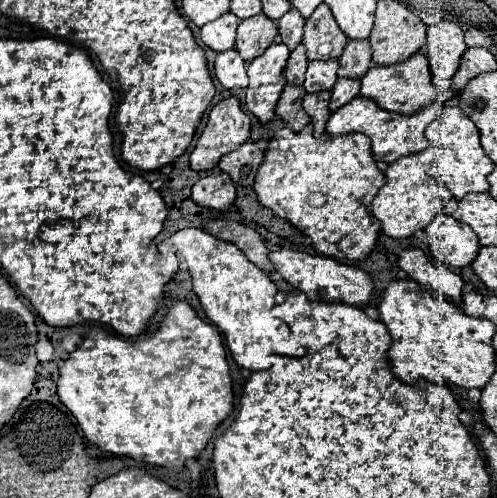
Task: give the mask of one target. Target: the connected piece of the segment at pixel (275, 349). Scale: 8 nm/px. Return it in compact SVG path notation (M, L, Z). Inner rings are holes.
M184 228L166 238L162 244L174 246L176 254L184 258L192 276L194 292L210 318L210 322L224 334L232 358L238 366L256 370L262 368L262 358L270 354L304 356L308 350L316 350L316 332L292 330L286 324L286 316L274 314L276 286L268 274L256 268L234 244L224 242L202 228Z

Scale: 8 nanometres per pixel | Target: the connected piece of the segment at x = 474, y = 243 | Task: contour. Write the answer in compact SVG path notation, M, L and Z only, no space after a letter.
M440 212L426 228L430 238L430 250L434 258L446 266L462 268L472 264L478 256L480 242L472 228L454 220L450 214Z

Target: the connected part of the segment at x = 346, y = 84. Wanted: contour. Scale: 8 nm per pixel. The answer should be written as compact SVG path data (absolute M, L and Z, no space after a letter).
M338 78L338 82L332 88L332 100L330 100L330 110L338 110L340 106L348 104L354 96L360 92L360 80L352 78Z

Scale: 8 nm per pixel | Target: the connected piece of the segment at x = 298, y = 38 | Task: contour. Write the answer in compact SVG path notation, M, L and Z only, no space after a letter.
M292 8L288 14L284 14L278 20L278 32L280 32L280 40L290 50L294 50L302 42L302 34L304 34L304 18L300 16L300 12Z

